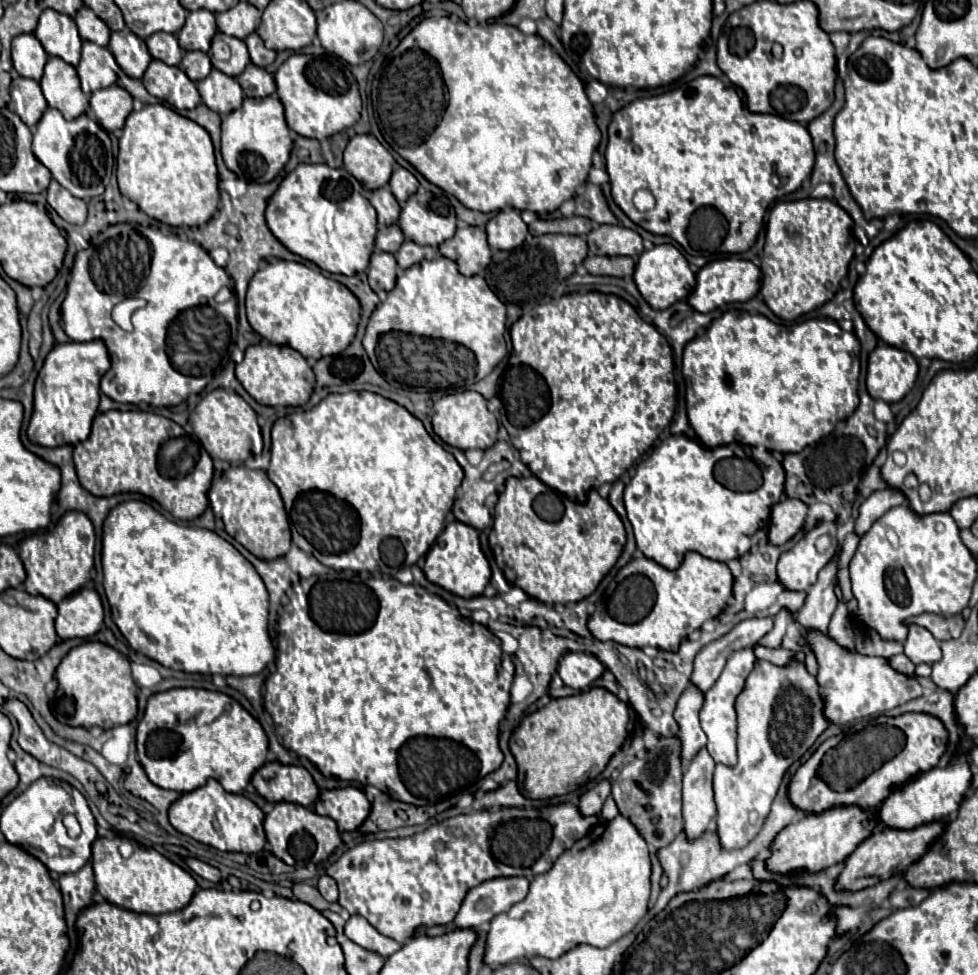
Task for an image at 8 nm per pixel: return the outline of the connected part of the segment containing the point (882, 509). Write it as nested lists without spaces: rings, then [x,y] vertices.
[[[885,488],[885,490],[873,492],[859,506],[859,516],[855,522],[855,534],[863,536],[873,526],[875,520],[879,520],[889,508],[899,506],[899,504],[905,504],[905,496],[899,490]]]

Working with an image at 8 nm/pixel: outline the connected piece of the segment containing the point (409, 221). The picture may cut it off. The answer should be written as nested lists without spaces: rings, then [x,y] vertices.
[[[421,186],[407,200],[397,224],[409,240],[437,248],[455,234],[457,216],[447,196],[435,196]]]

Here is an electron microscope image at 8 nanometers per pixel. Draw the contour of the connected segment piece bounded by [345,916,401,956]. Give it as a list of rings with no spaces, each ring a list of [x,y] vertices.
[[[351,916],[345,924],[345,936],[349,940],[353,940],[355,944],[367,948],[367,950],[375,950],[381,956],[391,956],[393,952],[397,952],[401,948],[399,942],[395,942],[389,936],[379,934],[365,918],[361,916]]]

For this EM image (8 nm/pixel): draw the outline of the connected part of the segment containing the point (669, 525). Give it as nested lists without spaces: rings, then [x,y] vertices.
[[[671,436],[661,446],[653,450],[653,454],[643,460],[631,482],[625,486],[625,508],[627,508],[627,518],[633,526],[637,548],[651,560],[659,562],[667,570],[677,570],[683,556],[687,552],[699,552],[705,558],[719,560],[719,562],[729,562],[733,558],[743,556],[749,552],[751,546],[755,546],[759,540],[767,538],[769,530],[769,514],[771,508],[779,502],[783,494],[783,484],[785,484],[785,470],[783,466],[773,458],[773,454],[765,448],[751,448],[753,460],[763,460],[763,466],[767,466],[763,486],[755,492],[727,492],[727,488],[715,480],[713,469],[715,464],[724,458],[734,456],[736,443],[727,446],[708,448],[701,442],[687,438],[687,436]]]

